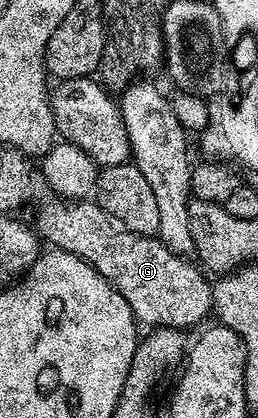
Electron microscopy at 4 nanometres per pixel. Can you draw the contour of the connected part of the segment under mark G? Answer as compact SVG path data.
M51 196L48 202L40 204L33 226L48 247L69 252L90 264L127 301L129 308L135 313L136 323L143 325L144 322L147 328L184 331L187 326L197 325L206 314L208 317L212 313L212 283L209 278L207 282L208 275L194 261L188 260L184 255L173 253L158 237L134 234L131 230L125 230L117 216L109 216L109 212L105 212L105 208L101 208L94 200L67 201L58 196Z

